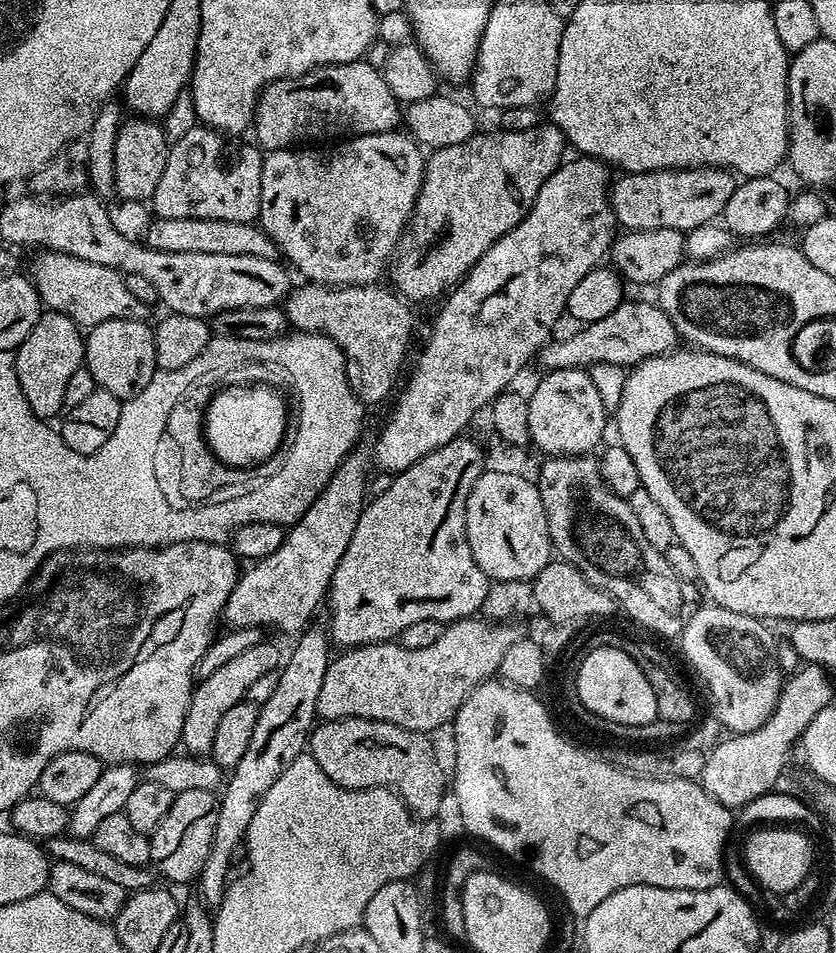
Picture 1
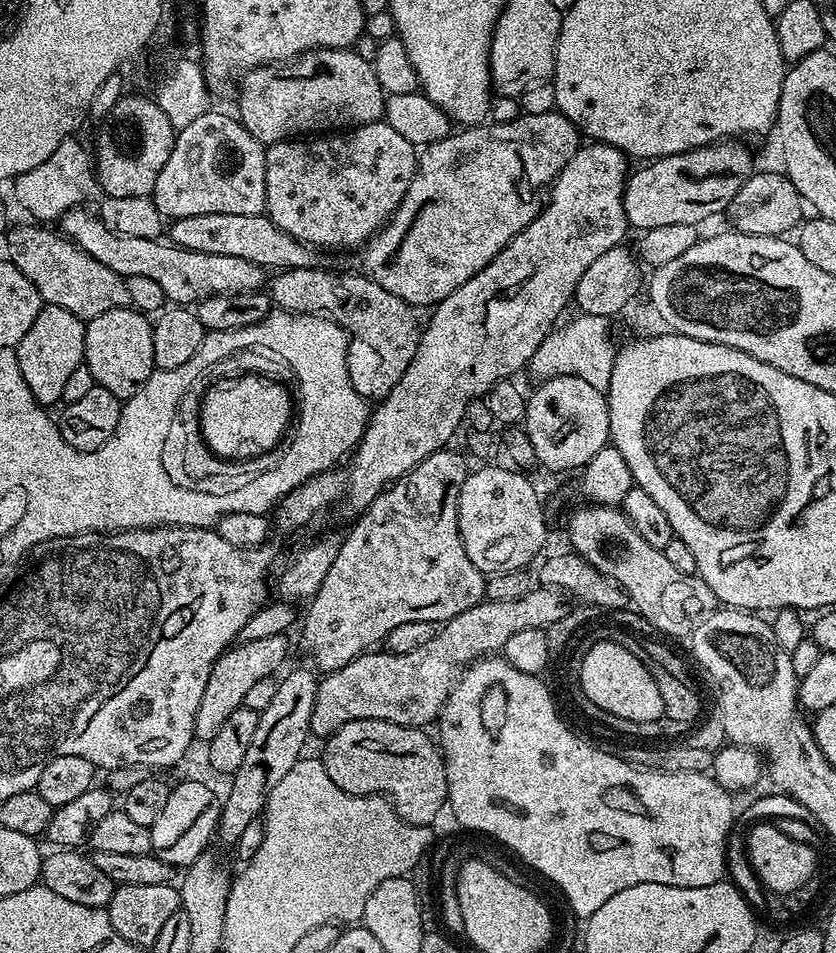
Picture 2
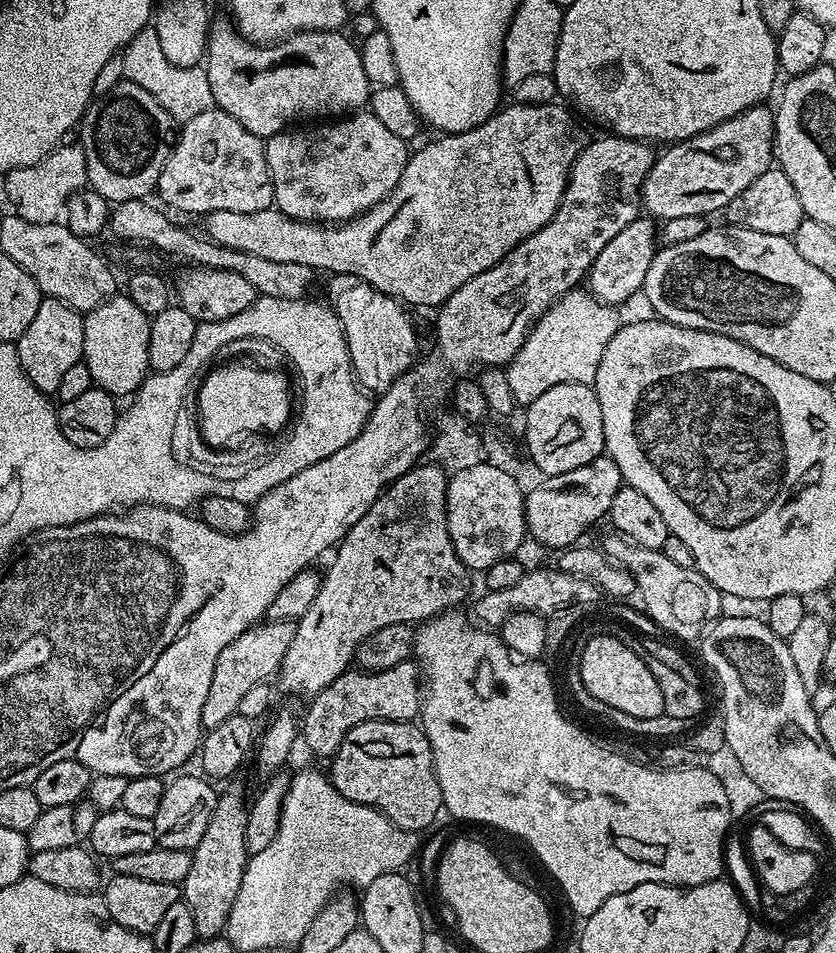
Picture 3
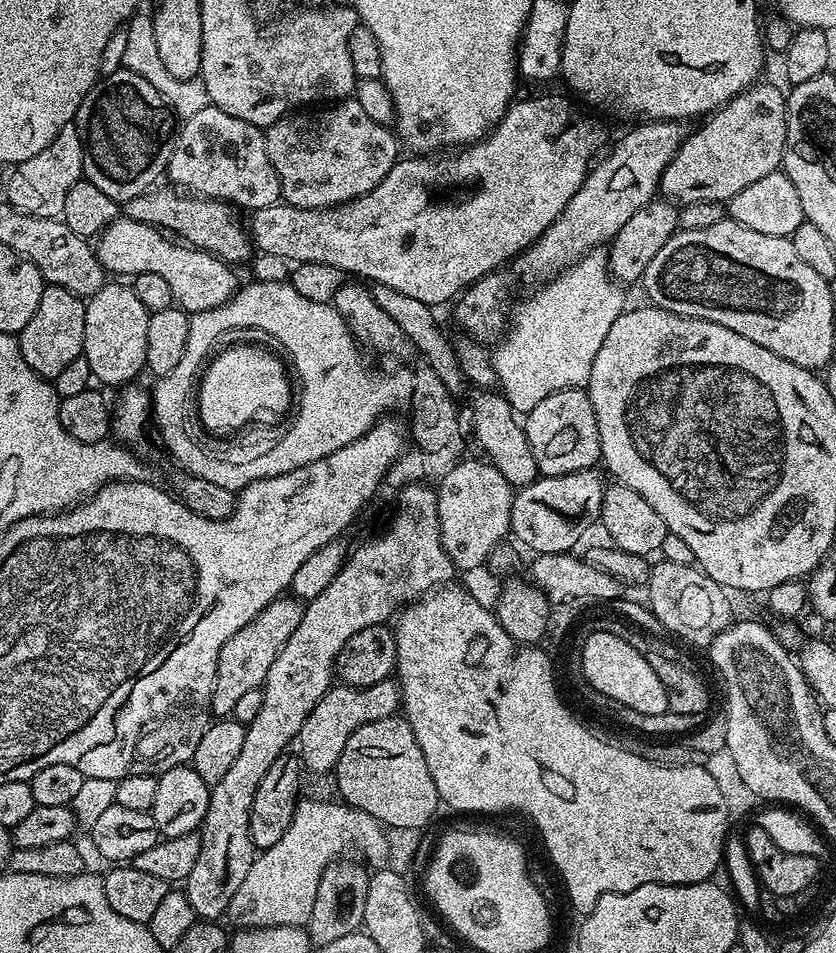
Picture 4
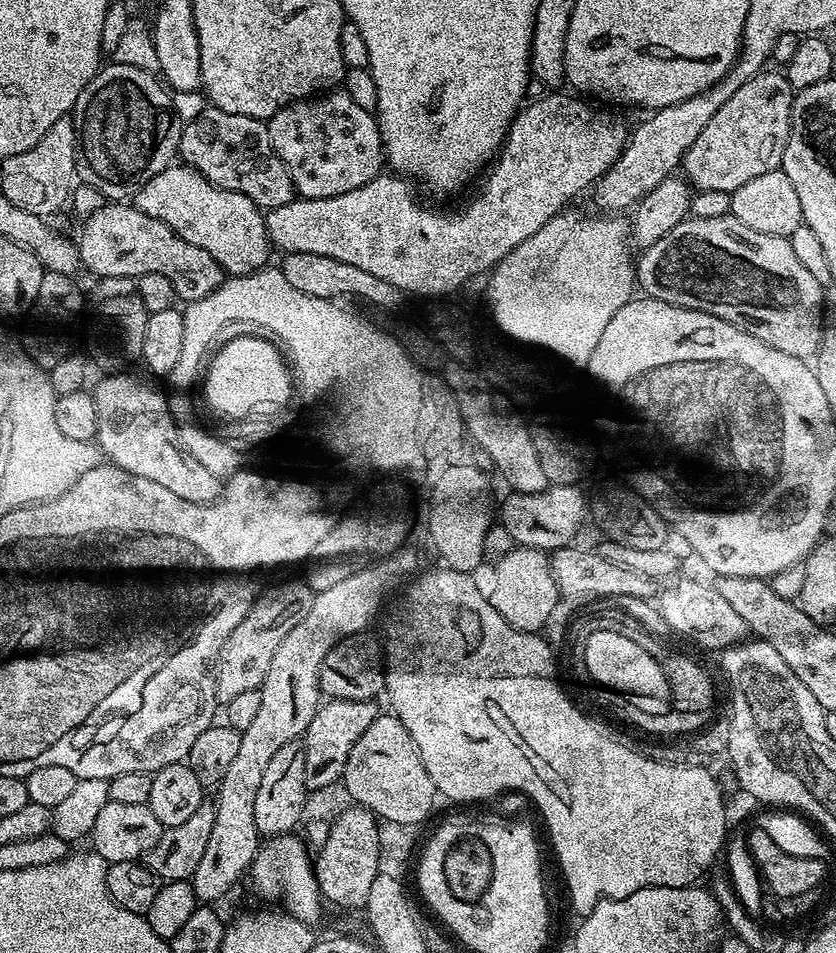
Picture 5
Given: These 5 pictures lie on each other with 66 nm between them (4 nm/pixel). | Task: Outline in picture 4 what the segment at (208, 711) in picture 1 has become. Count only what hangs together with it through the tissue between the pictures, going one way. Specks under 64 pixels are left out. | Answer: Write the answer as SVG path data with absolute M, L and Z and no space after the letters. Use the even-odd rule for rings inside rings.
M285 594L279 596L270 606L266 606L234 638L222 646L218 654L218 666L214 678L214 690L212 691L212 716L216 718L231 717L234 705L246 695L249 690L264 687L266 674L270 674L270 666L274 666L274 658L286 646L290 634L298 630L298 622L302 622L302 614L305 605L301 601Z

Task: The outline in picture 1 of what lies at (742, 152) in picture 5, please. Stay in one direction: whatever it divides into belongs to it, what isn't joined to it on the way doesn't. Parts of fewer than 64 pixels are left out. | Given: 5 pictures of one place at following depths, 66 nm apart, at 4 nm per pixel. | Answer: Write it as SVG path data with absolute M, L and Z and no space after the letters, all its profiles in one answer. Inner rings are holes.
M668 168L664 172L626 172L610 184L612 213L621 229L678 230L689 233L703 224L713 223L723 213L738 180L726 168Z

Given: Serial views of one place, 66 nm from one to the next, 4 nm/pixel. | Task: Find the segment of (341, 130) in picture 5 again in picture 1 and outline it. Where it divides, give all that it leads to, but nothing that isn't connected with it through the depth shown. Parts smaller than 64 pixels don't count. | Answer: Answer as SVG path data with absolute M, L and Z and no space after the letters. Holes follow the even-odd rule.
M400 130L366 134L365 136L352 136L343 142L333 143L331 146L293 146L280 148L277 152L268 152L264 156L264 165L262 166L262 198L260 199L260 214L258 217L259 227L263 228L265 234L276 243L279 255L293 269L296 267L304 275L303 279L305 281L313 284L329 285L334 288L350 287L352 285L375 285L380 280L378 278L383 272L385 275L390 261L395 257L398 245L408 227L408 222L412 218L412 211L424 181L425 163L426 156L422 151L421 145Z

